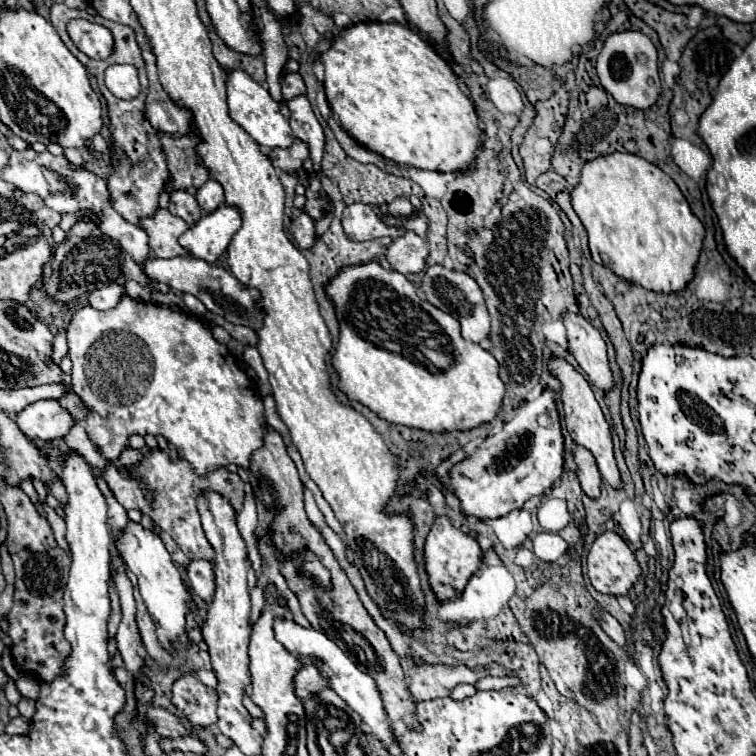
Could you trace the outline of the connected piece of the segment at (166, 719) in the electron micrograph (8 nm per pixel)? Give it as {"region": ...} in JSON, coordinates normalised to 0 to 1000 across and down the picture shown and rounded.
{"region":[[[201,937],[198,947],[204,947],[204,952],[209,952],[209,958],[204,958],[204,960],[209,963],[209,968],[214,968],[217,976],[251,974],[251,968],[246,966],[243,955],[233,944],[228,944],[228,942],[217,939],[217,937]]]}

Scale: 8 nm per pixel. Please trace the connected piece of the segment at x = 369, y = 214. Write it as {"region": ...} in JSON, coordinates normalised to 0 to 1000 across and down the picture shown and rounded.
{"region":[[[468,267],[455,275],[452,299],[460,312],[468,317],[489,317],[489,312],[516,312],[524,315],[534,310],[534,304],[521,299],[511,299],[495,280],[492,272]]]}

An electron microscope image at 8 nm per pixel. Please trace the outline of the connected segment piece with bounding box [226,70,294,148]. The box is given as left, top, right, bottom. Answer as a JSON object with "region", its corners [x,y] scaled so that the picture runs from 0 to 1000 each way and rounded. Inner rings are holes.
{"region":[[[304,93],[302,95],[302,108],[299,108],[299,119],[302,119],[302,143],[304,143],[304,153],[320,164],[320,169],[349,196],[384,196],[386,193],[386,172],[381,159],[370,151],[370,140],[368,135],[357,127],[357,122],[352,122],[341,108],[336,108],[325,95],[320,93]]]}

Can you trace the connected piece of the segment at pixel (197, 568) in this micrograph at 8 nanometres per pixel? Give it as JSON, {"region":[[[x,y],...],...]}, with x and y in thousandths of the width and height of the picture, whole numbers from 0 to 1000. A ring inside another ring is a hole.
{"region":[[[254,741],[249,749],[249,767],[257,786],[262,786],[272,799],[280,796],[286,783],[286,767],[283,767],[283,751],[272,741]]]}

